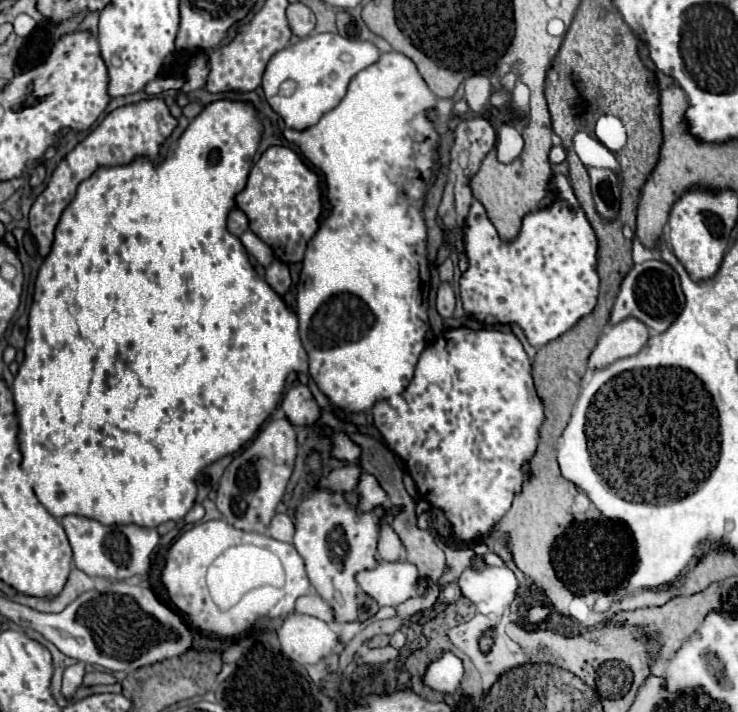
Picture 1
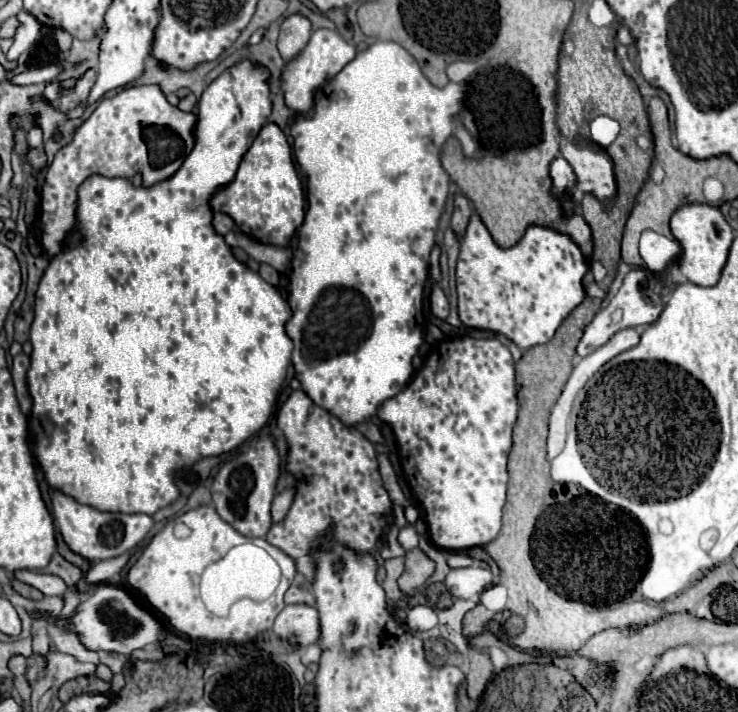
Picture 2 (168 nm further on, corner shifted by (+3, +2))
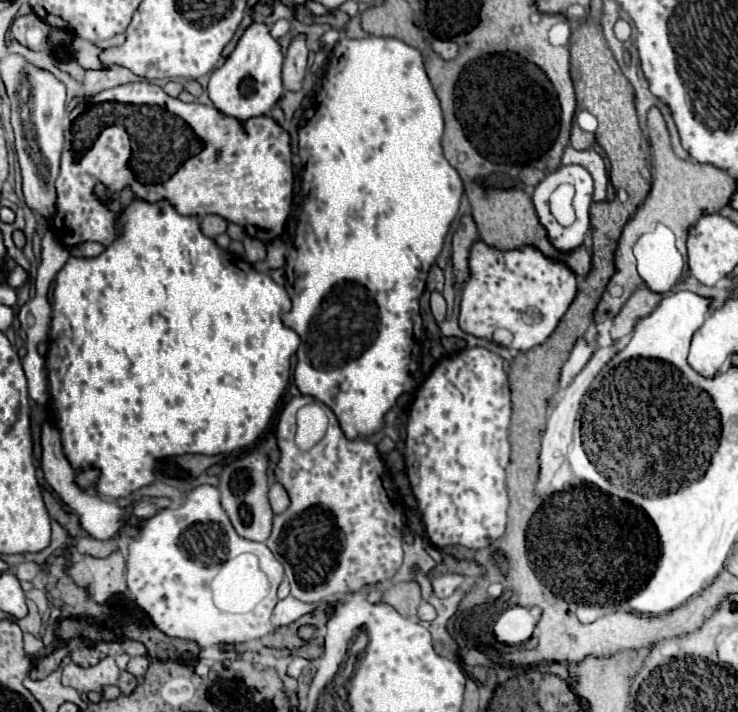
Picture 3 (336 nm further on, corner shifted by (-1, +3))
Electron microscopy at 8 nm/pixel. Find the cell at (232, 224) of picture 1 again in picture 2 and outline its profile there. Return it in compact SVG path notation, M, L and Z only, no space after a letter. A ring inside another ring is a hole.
M214 213L212 225L214 225L214 231L216 231L218 235L226 235L226 233L234 227L234 221L232 221L228 215L224 215L224 213Z

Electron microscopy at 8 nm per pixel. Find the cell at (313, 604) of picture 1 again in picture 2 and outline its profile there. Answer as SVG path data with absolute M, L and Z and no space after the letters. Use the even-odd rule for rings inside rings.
M290 585L290 589L286 591L284 601L288 605L290 603L308 603L308 605L314 605L314 595L310 593L310 589L302 589L298 585Z

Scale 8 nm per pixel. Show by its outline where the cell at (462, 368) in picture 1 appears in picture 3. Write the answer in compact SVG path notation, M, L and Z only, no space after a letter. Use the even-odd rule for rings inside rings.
M474 346L456 356L442 358L433 370L410 406L404 450L406 474L418 500L426 534L434 546L466 546L472 550L488 548L504 534L508 510L506 466L510 458L508 432L512 402L504 362L488 348Z

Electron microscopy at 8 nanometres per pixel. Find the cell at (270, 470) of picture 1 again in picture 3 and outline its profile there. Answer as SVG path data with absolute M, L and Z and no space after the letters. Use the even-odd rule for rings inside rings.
M250 452L248 456L224 466L218 476L218 490L222 508L230 516L234 530L248 540L264 542L272 530L274 512L268 502L268 456L264 452Z

